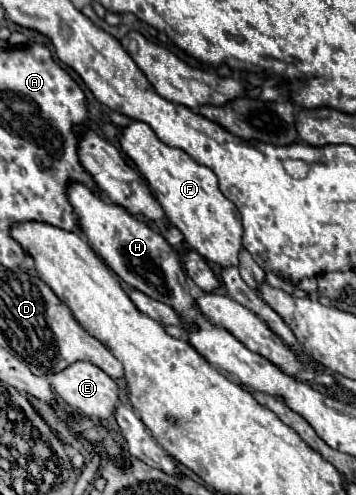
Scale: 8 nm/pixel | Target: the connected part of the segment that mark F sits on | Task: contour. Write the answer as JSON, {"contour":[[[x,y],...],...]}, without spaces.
{"contour":[[[130,121],[120,135],[122,151],[136,163],[156,201],[162,205],[170,225],[174,225],[204,259],[230,267],[238,265],[238,251],[242,249],[242,223],[236,205],[226,199],[218,187],[218,177],[212,169],[196,163],[188,153],[170,147],[156,137],[152,127],[144,121]]]}

